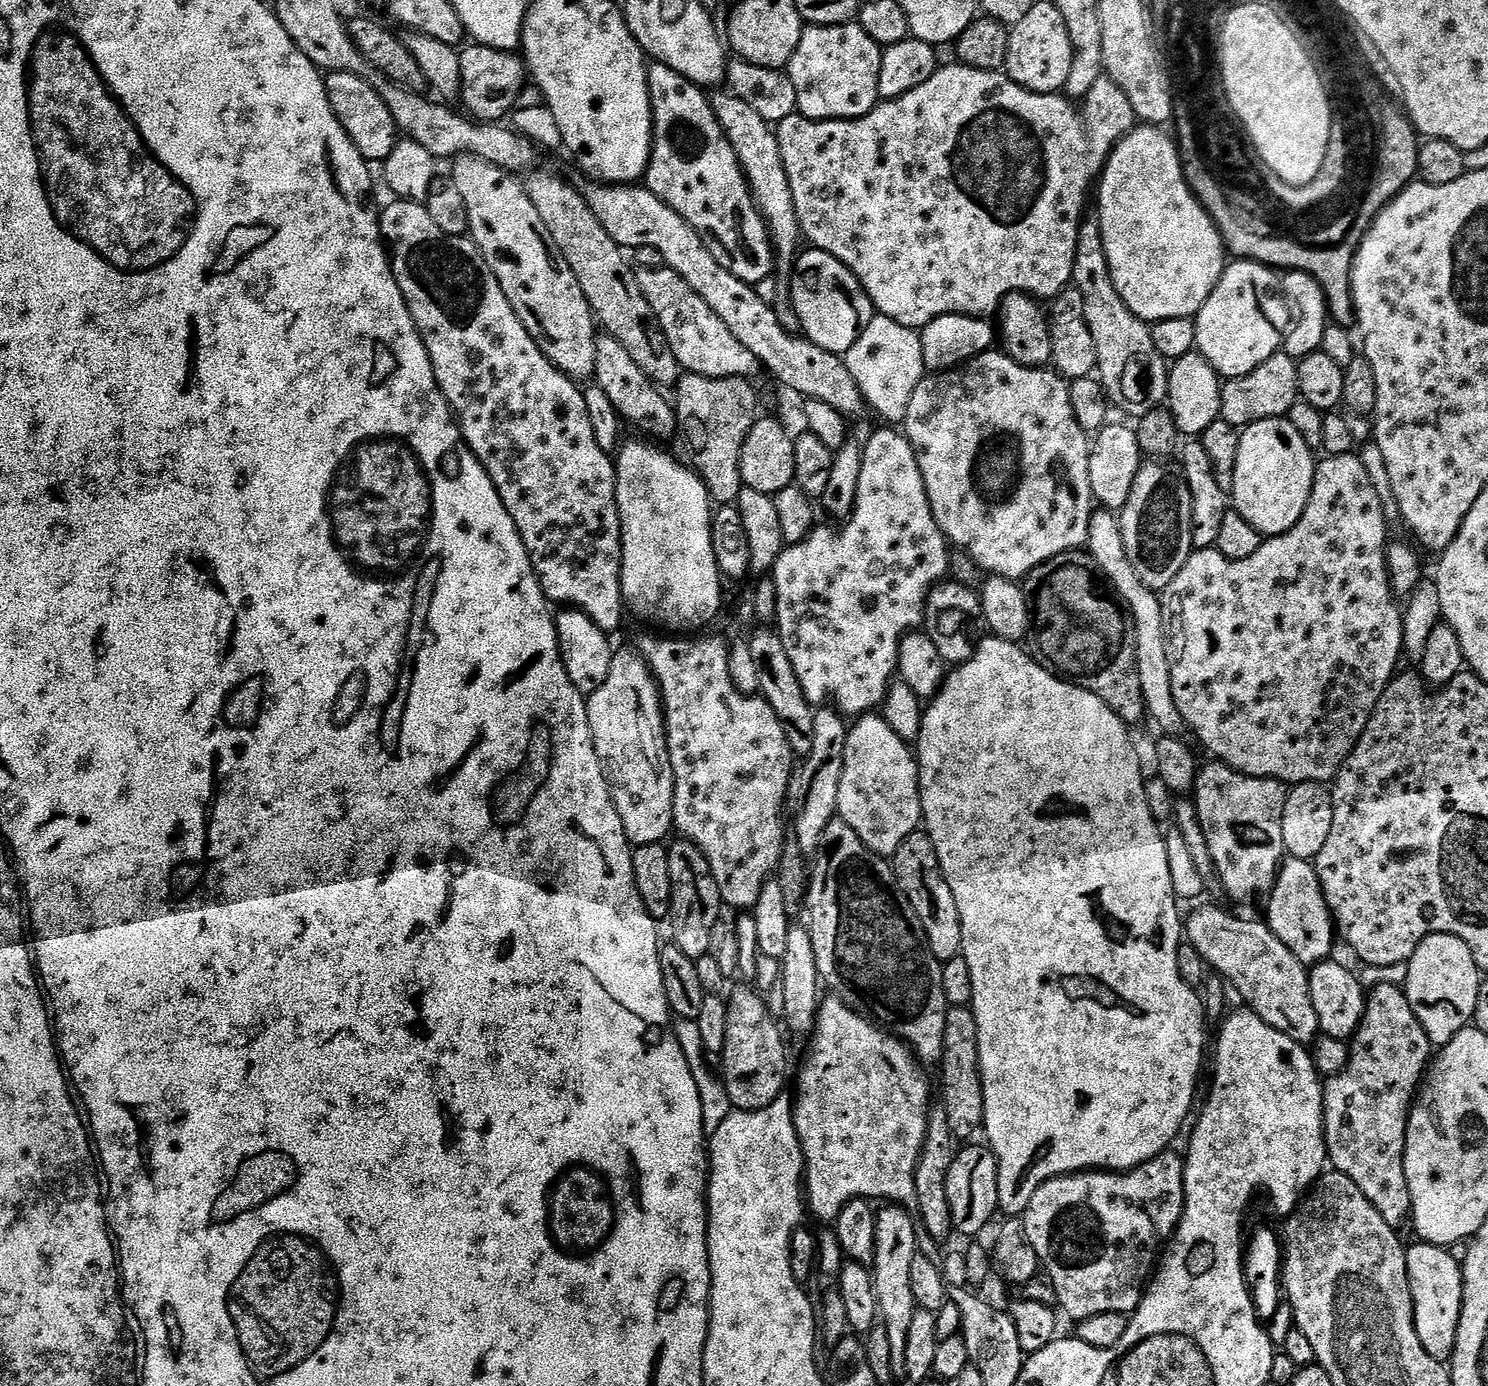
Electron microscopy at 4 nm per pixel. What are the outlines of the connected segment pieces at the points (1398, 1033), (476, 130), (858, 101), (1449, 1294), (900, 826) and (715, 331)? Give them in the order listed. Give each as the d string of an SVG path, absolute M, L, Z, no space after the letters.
M1392 982L1380 984L1375 987L1371 993L1372 996L1368 1000L1368 1005L1364 1008L1364 1021L1360 1024L1360 1029L1356 1032L1356 1037L1350 1040L1348 1049L1348 1064L1336 1076L1327 1077L1326 1083L1323 1085L1324 1096L1324 1147L1326 1149L1327 1159L1330 1161L1331 1167L1337 1172L1346 1174L1346 1178L1350 1178L1350 1182L1354 1182L1354 1186L1358 1186L1358 1190L1362 1190L1362 1194L1371 1202L1378 1210L1378 1214L1383 1220L1390 1225L1393 1230L1400 1230L1403 1224L1407 1225L1410 1220L1410 1205L1408 1202L1408 1187L1405 1184L1404 1168L1403 1168L1403 1151L1404 1151L1404 1130L1408 1125L1408 1114L1414 1103L1414 1097L1417 1095L1418 1089L1422 1084L1422 1077L1425 1075L1426 1069L1430 1064L1430 1045L1428 1035L1422 1030L1417 1031L1416 1016L1412 1013L1412 1007L1408 1004L1407 995L1399 987L1396 988Z
M390 82L381 83L377 92L394 118L397 129L409 139L418 143L433 156L433 159L453 159L460 155L476 156L490 162L509 174L518 174L528 167L533 158L533 143L505 125L492 122L475 122L463 115L456 115L443 103L423 100L421 93L407 90Z
M859 23L828 27L805 27L786 69L787 79L796 91L799 115L807 120L858 120L867 116L880 100L881 45L875 44Z
M1423 1242L1415 1243L1408 1250L1406 1248L1404 1252L1404 1272L1408 1294L1413 1302L1415 1330L1426 1353L1442 1362L1446 1360L1446 1357L1449 1359L1455 1349L1457 1326L1458 1322L1461 1323L1462 1320L1462 1269L1457 1257L1454 1258L1448 1253L1451 1251L1445 1247Z
M865 714L855 721L856 724L853 728L847 729L846 735L843 737L844 741L844 760L839 761L840 768L840 781L837 786L837 802L836 811L839 819L845 820L849 826L858 834L858 838L863 842L865 849L869 853L881 852L882 855L888 856L887 858L895 857L898 846L902 844L905 838L912 832L917 831L918 825L922 820L922 813L920 810L920 789L918 787L918 766L914 761L914 752L911 747L905 742L904 739L898 736L885 722L880 714Z
M665 266L645 271L643 276L643 294L648 300L651 315L667 340L669 350L673 352L679 367L685 373L704 375L710 379L724 379L731 376L752 378L756 371L761 371L760 362L754 354L750 354L750 351L730 334L719 317L711 312L706 302L683 278Z

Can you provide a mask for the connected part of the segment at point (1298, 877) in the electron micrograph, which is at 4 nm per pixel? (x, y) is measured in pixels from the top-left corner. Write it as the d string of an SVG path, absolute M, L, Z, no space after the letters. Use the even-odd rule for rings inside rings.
M1291 858L1285 859L1280 866L1276 885L1268 896L1266 923L1299 963L1313 966L1327 961L1333 955L1334 921L1316 878L1316 869L1309 861Z

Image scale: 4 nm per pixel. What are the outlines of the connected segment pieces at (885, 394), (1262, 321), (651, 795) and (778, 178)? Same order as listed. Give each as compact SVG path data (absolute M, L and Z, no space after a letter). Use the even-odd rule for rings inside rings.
M879 314L873 317L869 324L867 321L863 325L862 338L854 342L842 359L863 403L869 404L882 419L898 424L904 419L913 391L926 375L920 332Z
M1236 260L1225 267L1216 289L1206 298L1206 302L1196 313L1195 351L1208 360L1213 371L1224 378L1235 378L1250 375L1260 364L1266 362L1282 348L1282 332L1276 329L1276 311L1282 308L1281 301L1268 296L1268 291L1278 284L1278 276L1273 269L1263 264L1254 264L1251 260Z
M617 651L609 666L609 676L596 692L586 700L588 729L592 735L592 745L604 771L604 781L608 783L608 793L620 819L620 825L633 845L659 844L663 836L670 832L672 823L672 769L666 766L666 744L657 731L657 721L662 716L662 704L658 699L658 686L647 664L635 651Z
M731 93L712 94L709 105L720 124L725 140L728 141L741 166L753 203L765 222L773 246L777 273L791 275L798 255L796 240L799 241L802 233L797 222L797 212L794 210L793 194L789 190L789 180L786 178L784 164L781 162L775 131L760 114Z

